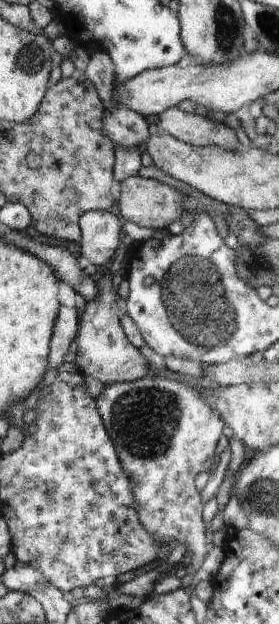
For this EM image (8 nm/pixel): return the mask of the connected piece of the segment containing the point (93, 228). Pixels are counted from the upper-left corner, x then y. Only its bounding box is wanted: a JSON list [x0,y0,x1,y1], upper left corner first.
[80,210,123,266]

